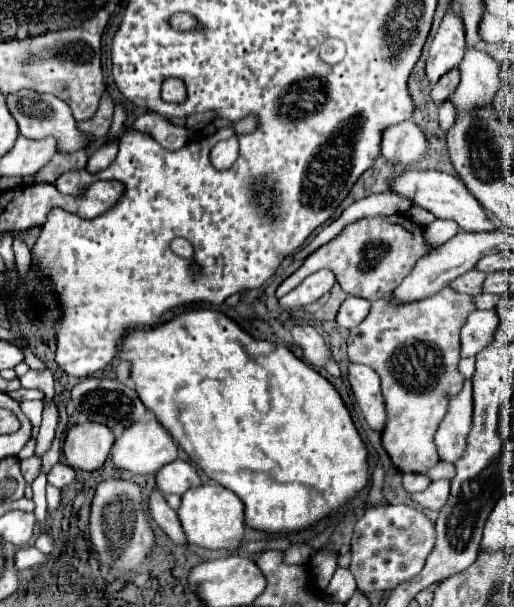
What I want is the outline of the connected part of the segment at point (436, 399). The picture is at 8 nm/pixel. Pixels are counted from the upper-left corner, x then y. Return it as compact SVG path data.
M449 286L437 292L433 298L425 298L421 302L413 304L401 304L391 306L389 298L383 298L379 302L371 304L369 316L351 330L347 340L347 352L351 362L361 362L369 368L373 368L381 378L383 398L387 404L389 420L383 430L383 448L387 450L393 464L403 474L427 474L433 466L441 462L435 446L435 432L441 424L441 420L447 414L449 400L457 396L463 388L463 376L457 370L459 364L459 330L467 322L469 314L475 312L477 306L473 304L473 298L467 294L459 294L451 290Z

